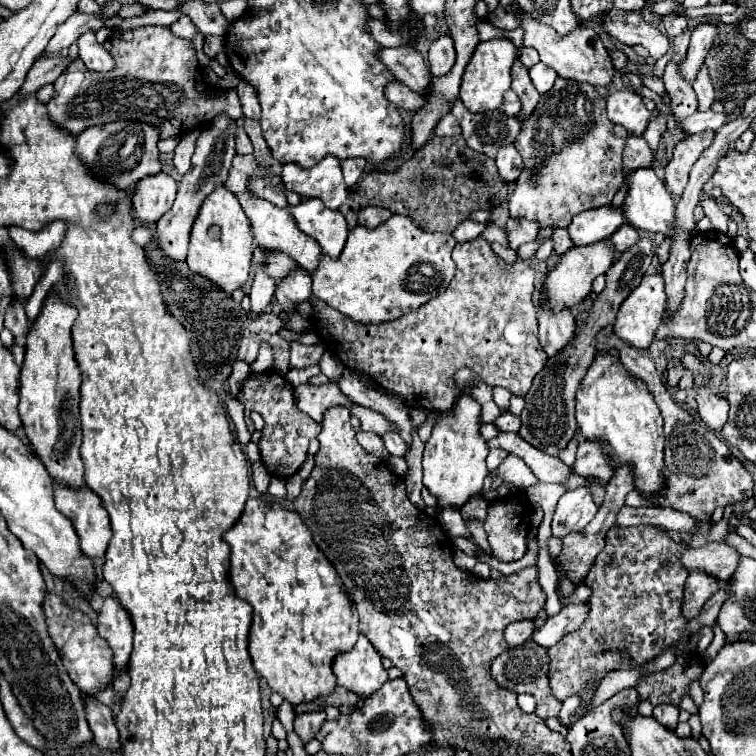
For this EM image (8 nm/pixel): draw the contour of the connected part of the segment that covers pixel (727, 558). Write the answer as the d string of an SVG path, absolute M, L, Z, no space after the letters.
M712 542L712 544L706 544L702 548L696 548L696 550L688 548L680 560L690 572L704 570L704 572L726 582L734 574L734 568L738 568L740 558L742 556L730 544Z

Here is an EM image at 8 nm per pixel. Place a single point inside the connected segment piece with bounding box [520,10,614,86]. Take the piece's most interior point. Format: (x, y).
(580, 55)

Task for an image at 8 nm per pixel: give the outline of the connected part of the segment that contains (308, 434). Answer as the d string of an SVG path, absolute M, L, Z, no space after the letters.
M268 368L260 374L250 374L238 396L236 396L246 410L258 412L264 418L262 437L258 442L261 460L270 474L288 478L296 474L296 470L304 464L308 454L308 444L312 438L320 434L320 424L316 424L308 414L304 414L294 400L294 388L286 376L278 376L274 368Z

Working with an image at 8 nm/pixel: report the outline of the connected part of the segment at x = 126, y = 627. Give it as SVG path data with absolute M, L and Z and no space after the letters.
M116 598L104 600L96 628L114 652L114 676L118 676L126 668L132 652L132 622Z

